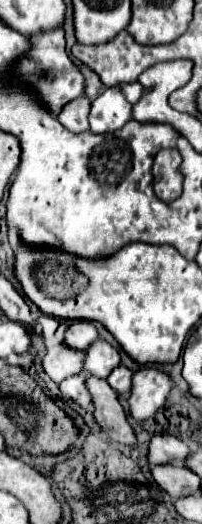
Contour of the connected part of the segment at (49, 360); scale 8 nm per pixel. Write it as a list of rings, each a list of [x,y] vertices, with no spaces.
[[[60,342],[46,348],[42,366],[44,366],[44,372],[54,382],[60,382],[60,380],[66,380],[68,376],[78,374],[84,368],[84,356],[86,356],[84,350],[74,350],[74,348],[68,348],[64,342]]]

